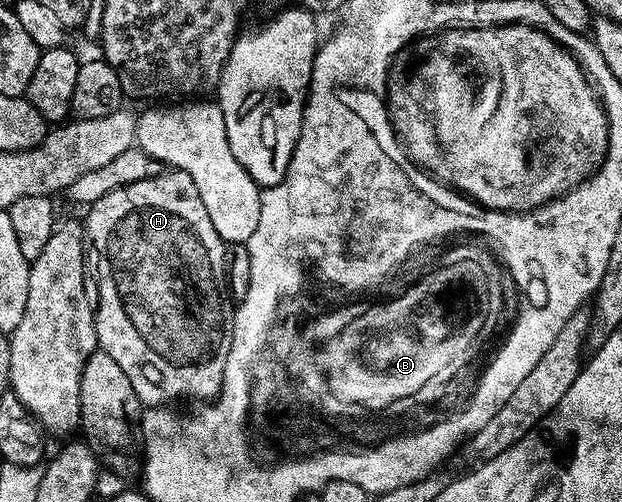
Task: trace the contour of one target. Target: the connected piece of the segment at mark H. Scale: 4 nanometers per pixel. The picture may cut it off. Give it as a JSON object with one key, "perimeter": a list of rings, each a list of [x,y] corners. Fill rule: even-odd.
{"perimeter":[[[170,168],[163,171],[158,177],[148,177],[139,183],[131,183],[127,187],[119,187],[95,204],[88,206],[86,217],[83,217],[85,226],[85,252],[87,265],[91,270],[91,285],[97,288],[95,293],[95,312],[93,322],[97,332],[97,344],[100,352],[111,355],[120,369],[131,379],[131,387],[135,387],[137,397],[145,407],[169,407],[180,397],[194,397],[200,403],[216,398],[223,383],[223,367],[227,367],[227,355],[231,351],[233,338],[233,310],[234,302],[229,296],[229,285],[225,281],[225,251],[227,244],[215,231],[203,201],[199,197],[199,190],[191,175],[181,169]]]}

